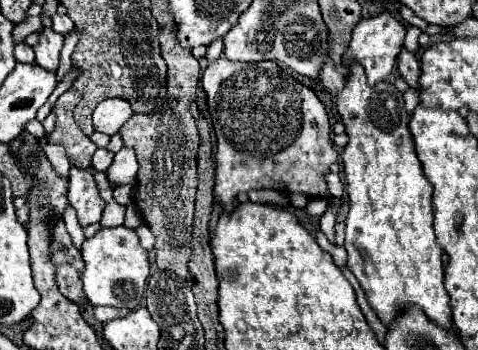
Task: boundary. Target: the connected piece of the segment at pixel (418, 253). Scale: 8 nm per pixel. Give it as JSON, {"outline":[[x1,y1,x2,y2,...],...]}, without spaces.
{"outline":[[351,63,349,75,345,77,345,87,335,95,335,107,349,137,341,153,343,185,349,199,349,215,345,221,347,237,343,245,349,253,347,267,359,279,371,307,383,325,389,325,389,321,395,319,395,315,403,309,403,303,415,303,427,313,431,321,443,325,443,329,455,329,451,321,449,295,443,287,443,249,433,233,433,187,423,175,411,133,407,129,409,113,405,111,403,93,387,81,369,87,363,67,359,63]]}

